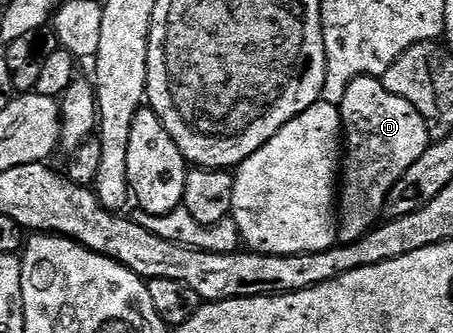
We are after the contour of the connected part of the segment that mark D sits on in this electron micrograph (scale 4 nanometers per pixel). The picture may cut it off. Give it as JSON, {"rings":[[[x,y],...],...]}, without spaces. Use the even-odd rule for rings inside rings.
{"rings":[[[359,75],[346,86],[340,110],[344,156],[338,198],[338,243],[351,243],[379,222],[385,203],[382,197],[426,152],[431,138],[424,117],[404,97],[388,93],[381,78],[372,75]]]}

